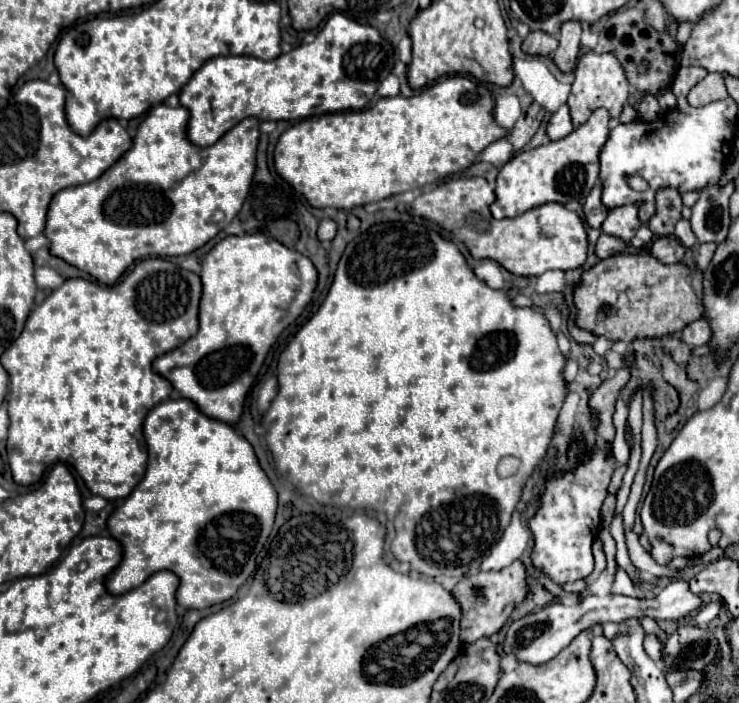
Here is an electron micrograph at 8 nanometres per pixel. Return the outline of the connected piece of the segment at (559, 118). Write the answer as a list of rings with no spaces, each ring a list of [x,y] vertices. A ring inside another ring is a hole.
[[[568,104],[560,106],[556,114],[552,114],[550,122],[548,122],[548,138],[550,140],[560,140],[564,136],[568,136],[574,130],[572,126],[572,118],[570,118],[570,108]]]

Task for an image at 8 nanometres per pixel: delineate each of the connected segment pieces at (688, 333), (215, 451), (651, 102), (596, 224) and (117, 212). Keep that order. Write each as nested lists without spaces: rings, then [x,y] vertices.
[[[700,318],[698,322],[692,322],[682,330],[682,340],[690,346],[704,346],[712,340],[712,328],[706,318]]]
[[[164,400],[154,406],[144,420],[144,438],[148,444],[148,468],[142,482],[126,502],[108,518],[112,538],[124,546],[120,566],[108,576],[108,592],[120,596],[138,588],[148,576],[160,570],[172,570],[180,578],[178,604],[184,608],[210,608],[230,600],[238,588],[256,570],[256,558],[264,548],[278,506],[278,494],[260,468],[250,442],[232,426],[204,416],[192,400]]]
[[[646,96],[638,108],[638,114],[640,114],[640,120],[642,122],[652,122],[652,120],[658,120],[660,118],[660,106],[658,106],[658,100],[654,96]]]
[[[600,182],[592,188],[592,192],[588,194],[588,198],[586,198],[586,202],[584,202],[584,216],[586,216],[586,220],[588,220],[588,224],[592,226],[592,228],[600,228],[602,226],[602,222],[606,220],[606,216],[608,216],[608,208],[604,208],[604,204],[602,204],[602,200],[600,200],[600,192],[602,192],[602,188],[600,188]]]
[[[166,104],[154,106],[148,112],[148,116],[144,118],[144,122],[140,124],[132,148],[112,168],[108,168],[94,182],[60,190],[52,198],[52,202],[50,202],[48,222],[46,222],[46,230],[44,230],[44,236],[50,240],[50,252],[54,256],[66,260],[68,264],[72,264],[72,266],[76,266],[76,268],[92,274],[98,282],[110,286],[110,284],[114,284],[122,276],[122,272],[128,266],[132,266],[136,260],[140,260],[140,256],[148,258],[148,256],[180,256],[180,254],[190,254],[190,252],[202,248],[220,230],[224,230],[234,220],[234,216],[240,212],[240,208],[242,208],[242,204],[244,204],[244,200],[246,200],[246,196],[250,192],[250,184],[252,184],[252,178],[254,178],[254,172],[256,172],[256,150],[258,150],[258,142],[260,142],[260,120],[256,120],[256,118],[244,118],[240,124],[236,124],[232,130],[228,130],[214,146],[208,146],[208,148],[200,148],[200,146],[196,146],[196,144],[192,144],[188,140],[188,136],[186,136],[188,120],[190,120],[190,112],[184,106],[176,106],[176,108],[166,106]]]

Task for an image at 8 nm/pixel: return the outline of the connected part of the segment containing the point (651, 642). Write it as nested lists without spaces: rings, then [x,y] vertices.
[[[646,636],[646,640],[644,640],[644,648],[646,648],[646,654],[654,660],[654,662],[658,662],[660,664],[660,652],[662,652],[662,646],[660,646],[660,642],[656,640],[656,636]]]

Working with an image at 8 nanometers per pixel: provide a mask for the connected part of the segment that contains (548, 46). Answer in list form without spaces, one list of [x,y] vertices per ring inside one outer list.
[[[532,30],[522,42],[522,50],[526,54],[538,54],[538,56],[550,56],[556,50],[556,46],[558,38],[540,30]]]

